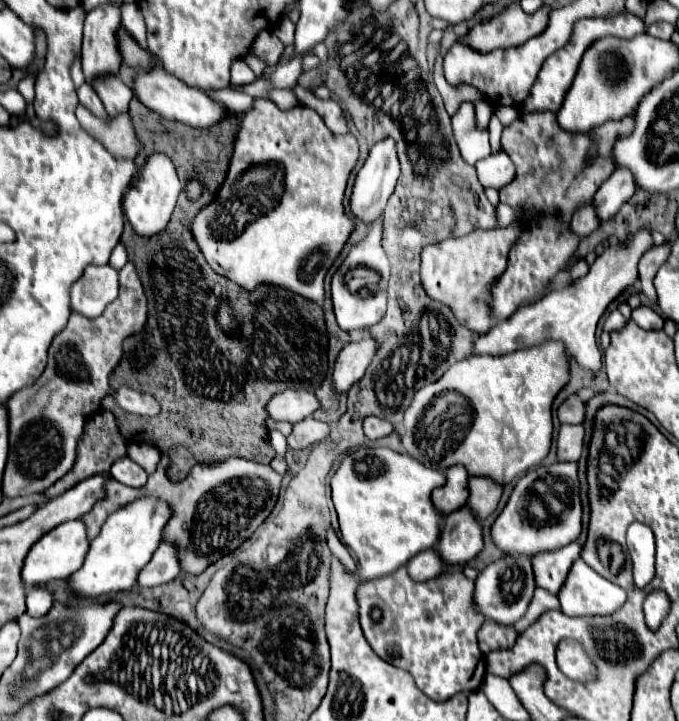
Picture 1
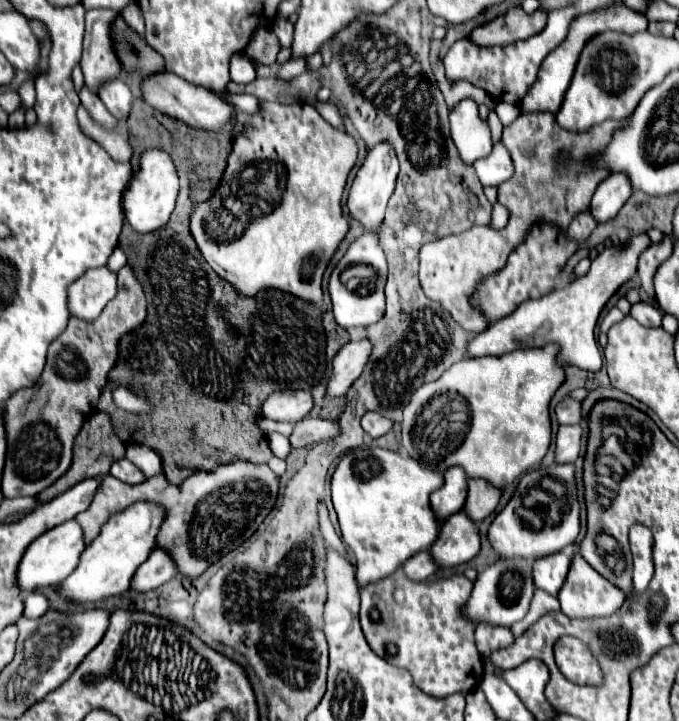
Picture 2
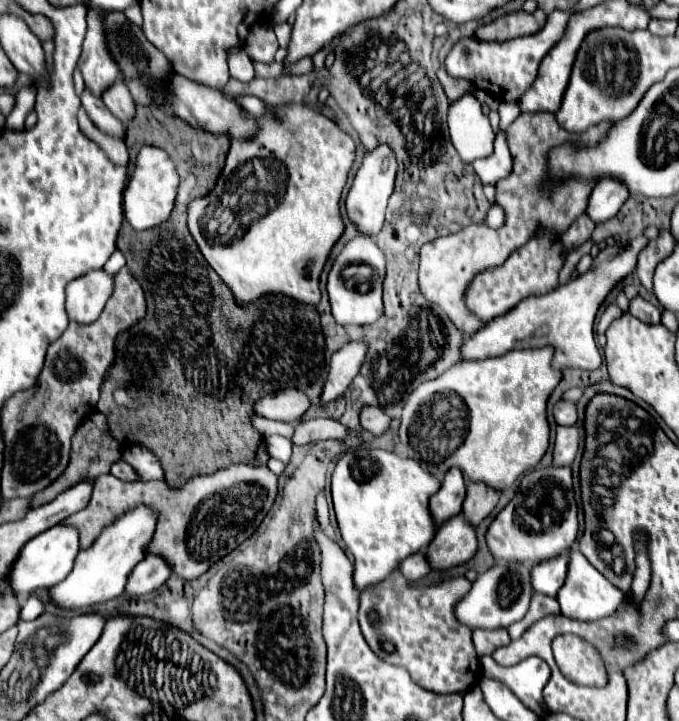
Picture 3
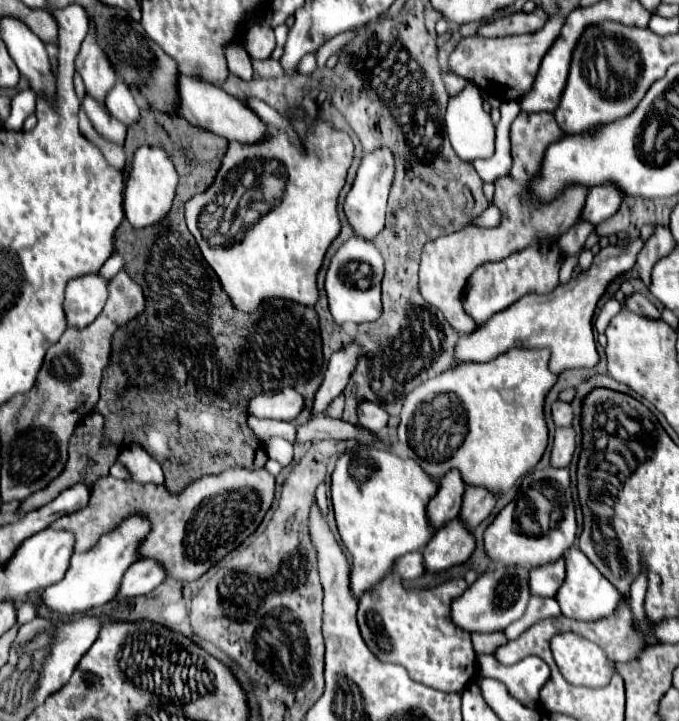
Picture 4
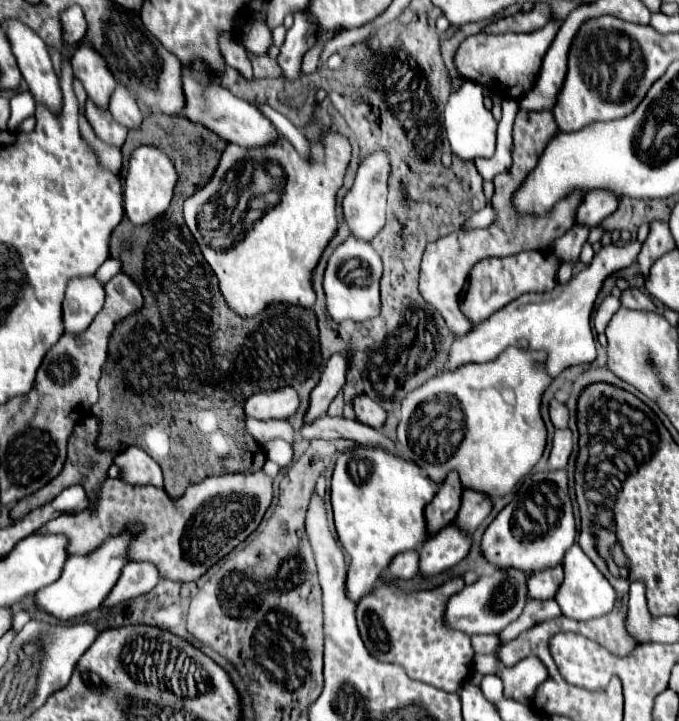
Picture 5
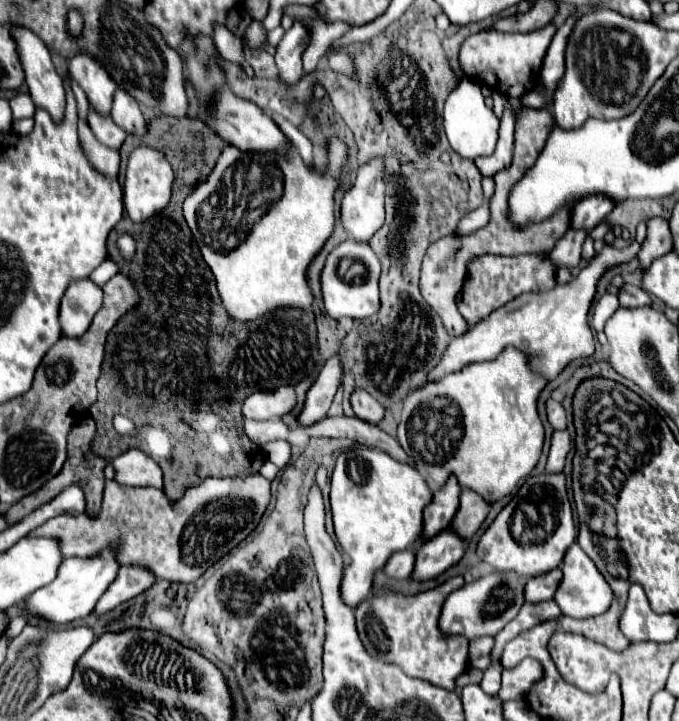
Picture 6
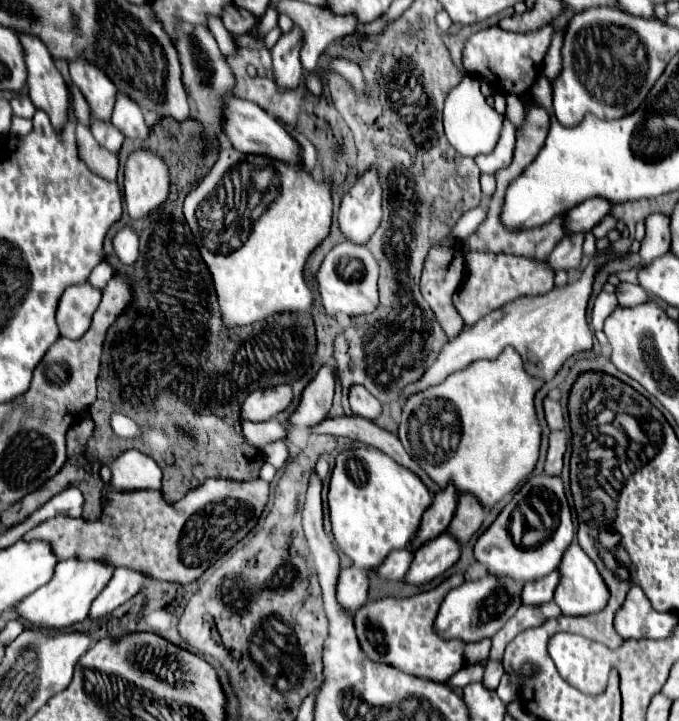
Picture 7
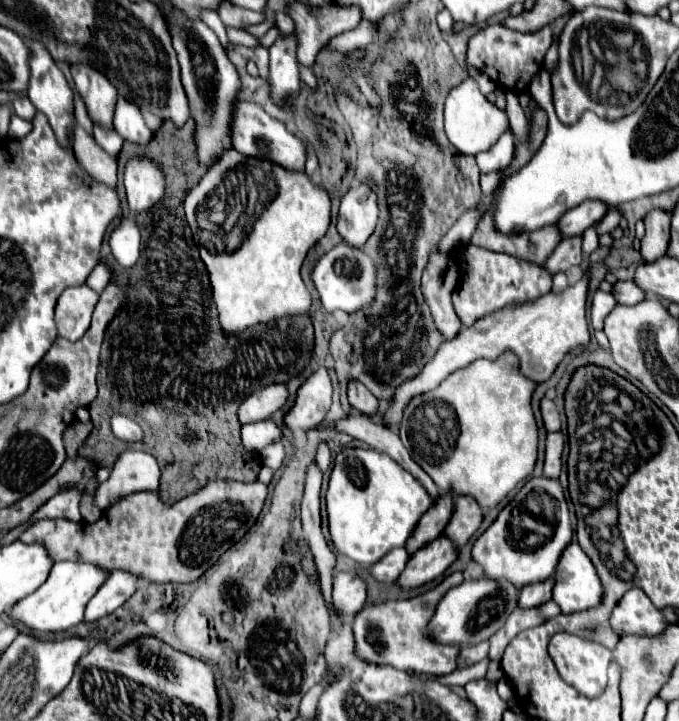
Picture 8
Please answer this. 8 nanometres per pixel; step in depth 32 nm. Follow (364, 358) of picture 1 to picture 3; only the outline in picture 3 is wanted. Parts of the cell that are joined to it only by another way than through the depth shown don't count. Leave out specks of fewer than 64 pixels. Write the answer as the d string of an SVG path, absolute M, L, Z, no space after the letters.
M348 342L332 356L330 374L324 384L324 392L322 392L322 404L340 398L346 392L356 372L360 372L360 364L364 364L366 352L368 352L368 344Z

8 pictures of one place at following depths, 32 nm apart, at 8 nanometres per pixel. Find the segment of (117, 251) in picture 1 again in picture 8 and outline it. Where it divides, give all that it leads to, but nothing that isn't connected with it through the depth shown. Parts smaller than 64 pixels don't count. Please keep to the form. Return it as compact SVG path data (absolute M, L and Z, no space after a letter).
M98 264L94 268L94 272L88 276L86 284L94 290L94 292L102 292L106 288L106 284L110 282L110 268L106 264Z

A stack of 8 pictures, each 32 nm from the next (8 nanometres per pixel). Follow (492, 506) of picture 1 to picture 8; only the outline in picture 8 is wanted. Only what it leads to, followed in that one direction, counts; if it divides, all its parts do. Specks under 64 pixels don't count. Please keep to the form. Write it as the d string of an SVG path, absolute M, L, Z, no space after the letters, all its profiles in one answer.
M456 496L454 502L454 514L452 520L448 522L444 536L450 536L454 544L464 546L470 536L480 528L482 524L482 508L476 504L476 500L468 496Z

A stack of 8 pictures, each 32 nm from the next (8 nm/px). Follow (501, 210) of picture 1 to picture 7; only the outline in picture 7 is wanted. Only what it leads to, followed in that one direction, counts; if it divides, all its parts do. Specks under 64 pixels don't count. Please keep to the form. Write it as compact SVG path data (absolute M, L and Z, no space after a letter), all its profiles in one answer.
M478 206L474 210L468 210L460 220L458 224L452 228L450 236L452 240L458 240L458 238L468 238L482 222L486 220L486 206Z

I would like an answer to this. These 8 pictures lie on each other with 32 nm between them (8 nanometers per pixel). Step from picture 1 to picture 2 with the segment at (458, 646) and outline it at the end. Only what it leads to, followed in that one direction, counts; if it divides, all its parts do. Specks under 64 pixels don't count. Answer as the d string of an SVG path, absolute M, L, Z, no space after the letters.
M398 568L394 572L394 592L398 600L392 600L392 576L360 586L360 624L370 648L390 664L408 670L414 684L434 698L456 692L468 694L476 688L484 674L482 654L474 642L478 624L464 620L464 612L460 612L468 602L472 582L464 574L432 582L412 582Z

